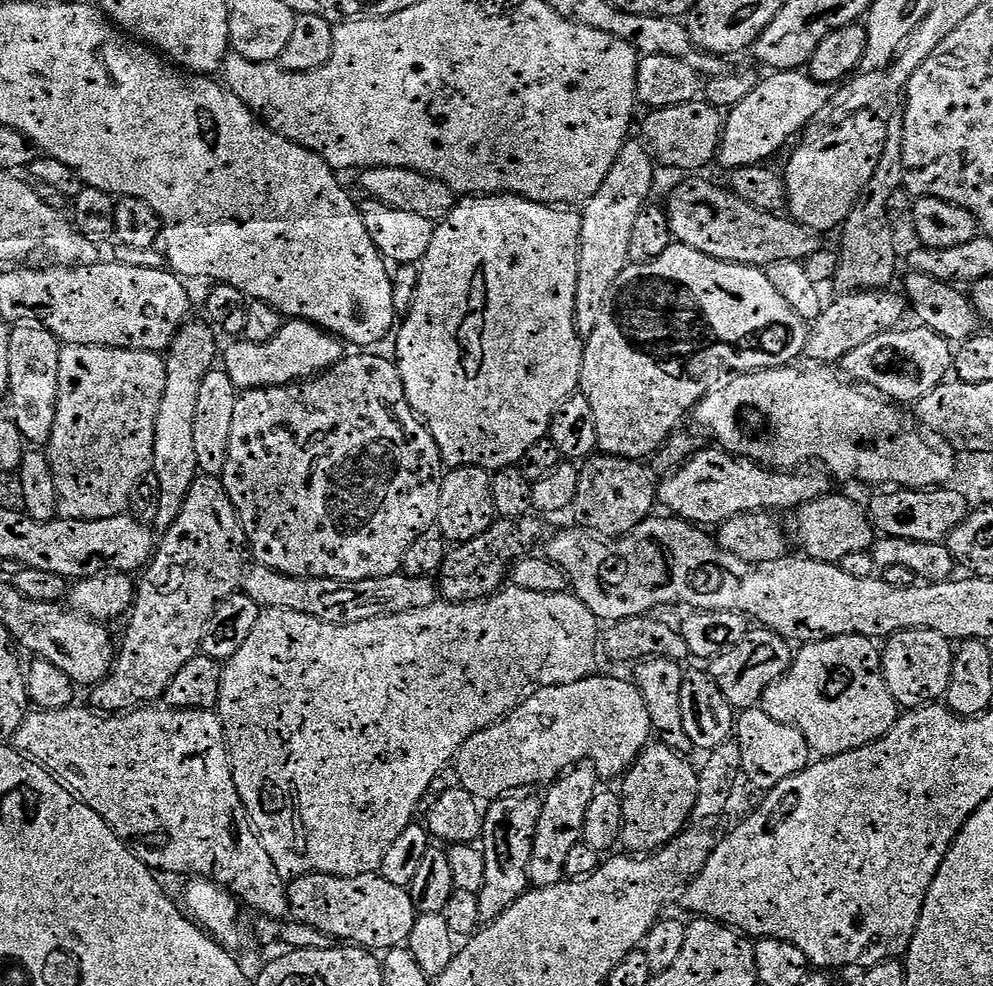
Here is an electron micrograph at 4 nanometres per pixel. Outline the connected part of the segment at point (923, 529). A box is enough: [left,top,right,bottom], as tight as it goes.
[870,488,970,543]

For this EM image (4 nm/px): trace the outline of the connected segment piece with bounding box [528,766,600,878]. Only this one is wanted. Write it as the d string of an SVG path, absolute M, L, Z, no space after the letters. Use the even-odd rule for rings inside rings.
M580 766L563 774L563 776L554 780L549 785L548 794L543 797L543 806L540 811L540 821L538 822L538 834L534 842L534 858L530 862L529 877L536 876L552 876L548 878L560 878L564 872L564 867L568 864L568 855L572 852L572 847L577 843L581 843L584 835L584 823L586 822L586 814L588 813L590 802L596 797L600 782L599 775L596 770L590 766Z

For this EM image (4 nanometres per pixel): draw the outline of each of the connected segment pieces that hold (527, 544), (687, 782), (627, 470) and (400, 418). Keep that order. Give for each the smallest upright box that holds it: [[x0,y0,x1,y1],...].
[[438,514,544,604],[619,742,700,850],[570,454,658,542],[225,354,442,584]]

